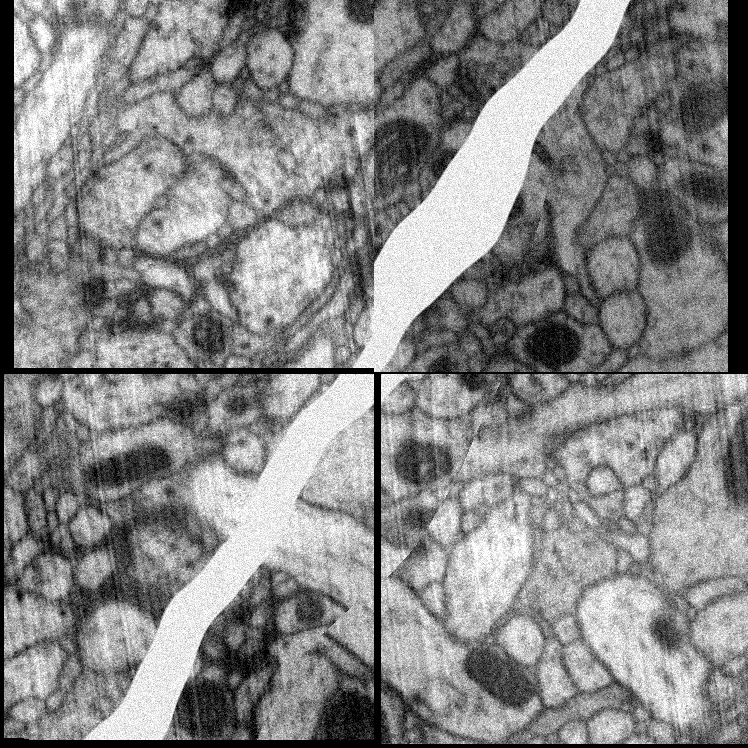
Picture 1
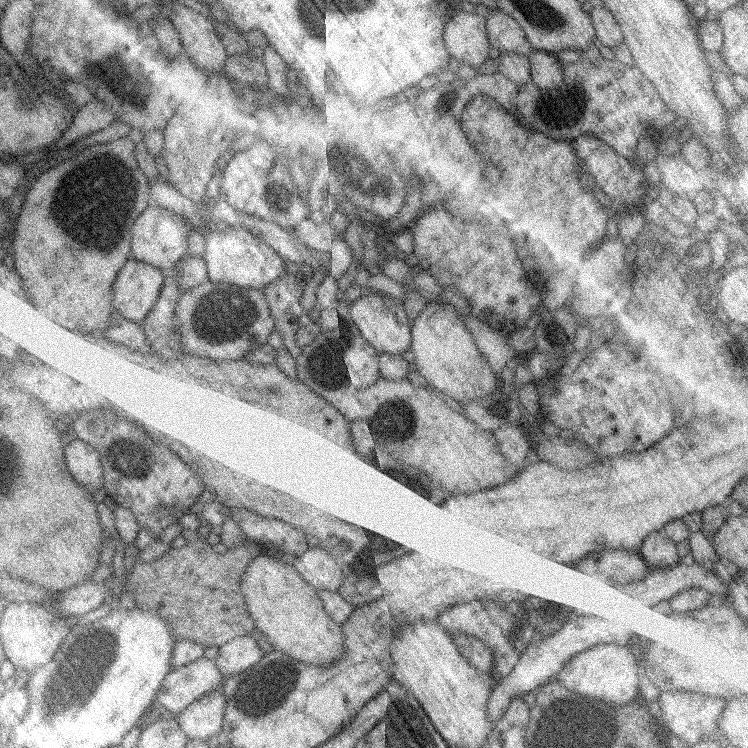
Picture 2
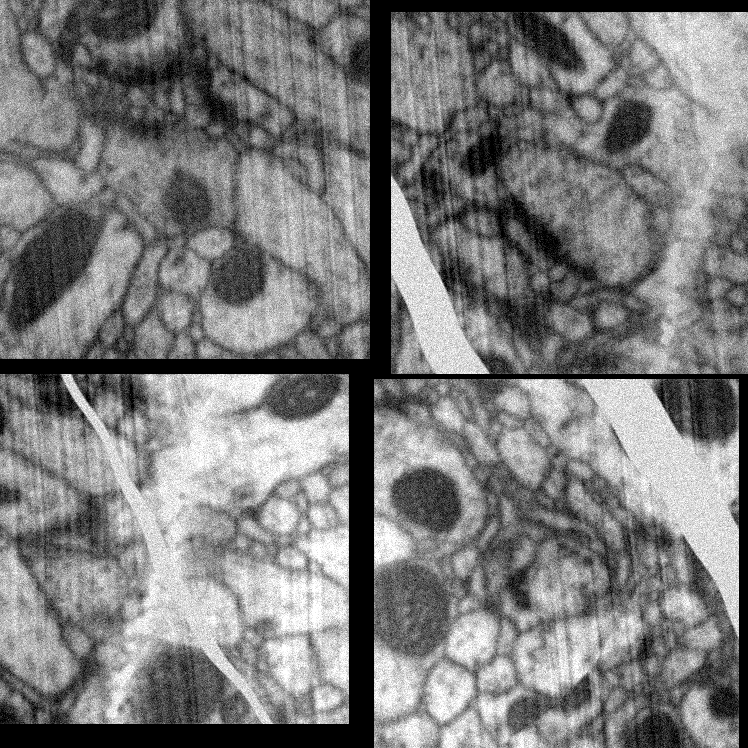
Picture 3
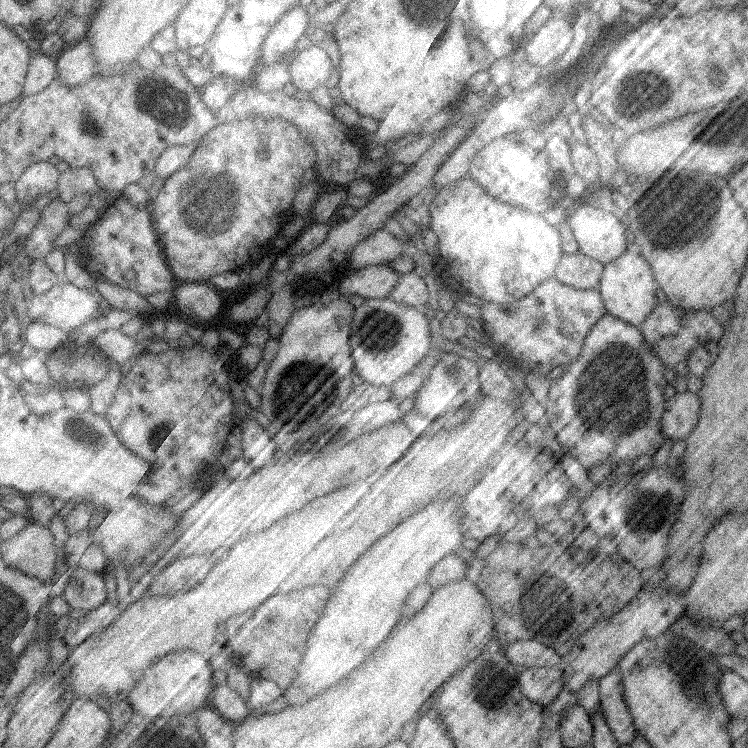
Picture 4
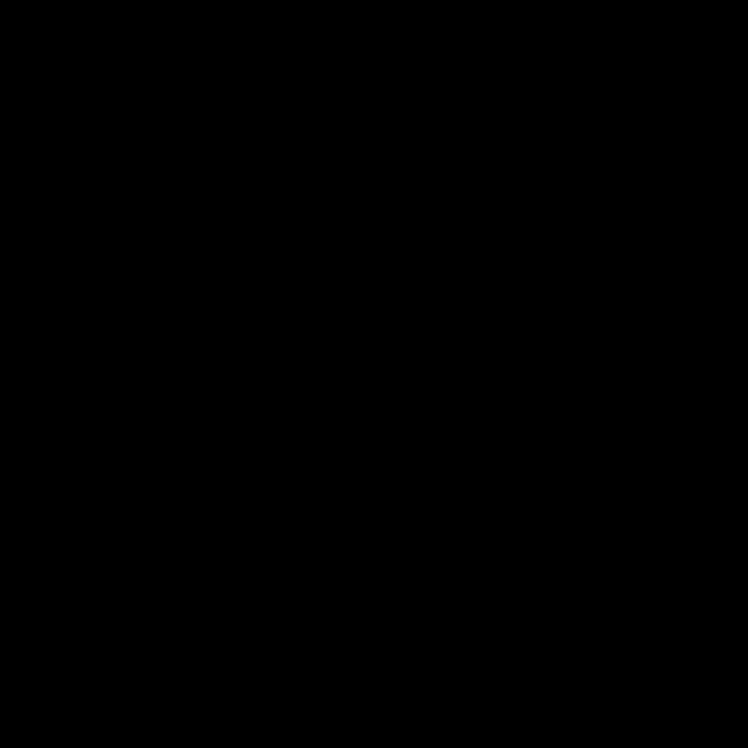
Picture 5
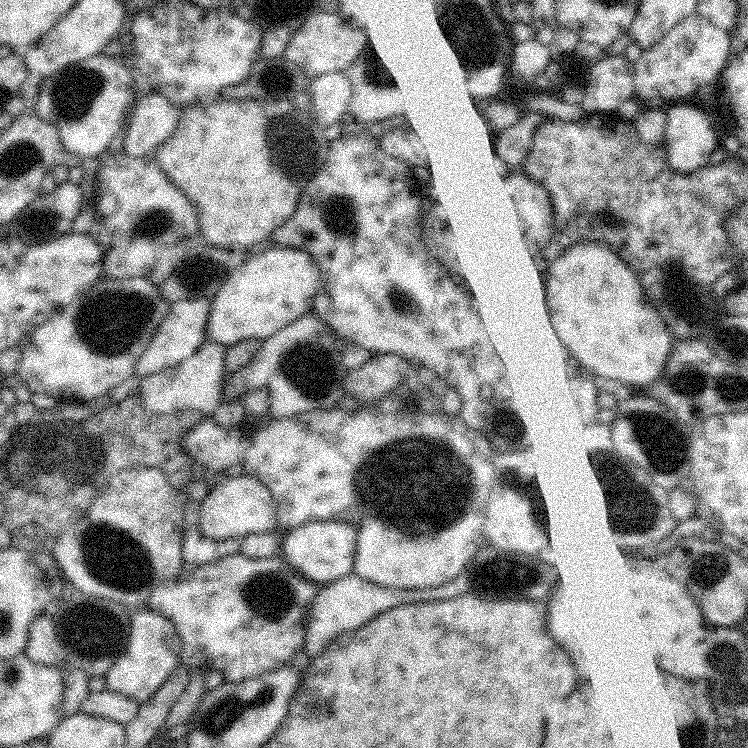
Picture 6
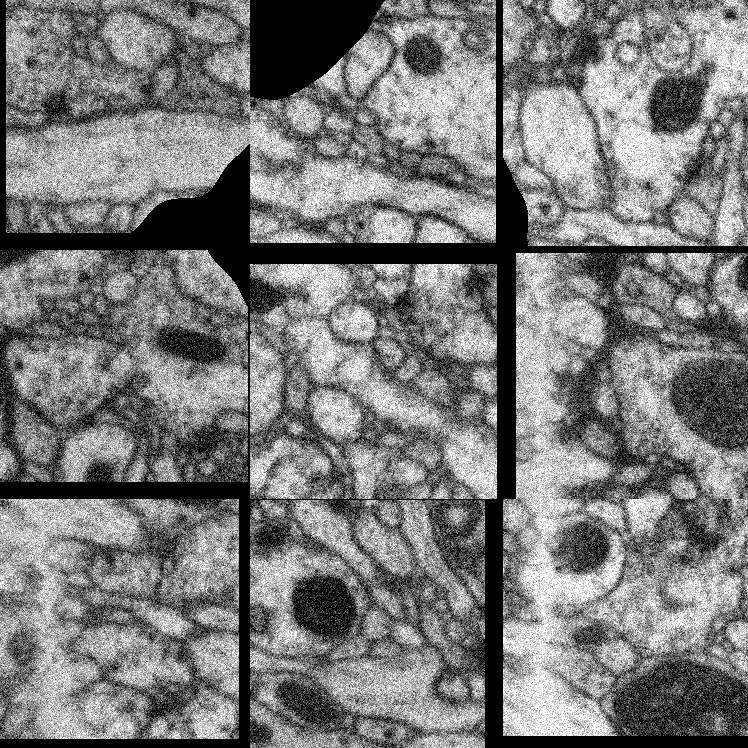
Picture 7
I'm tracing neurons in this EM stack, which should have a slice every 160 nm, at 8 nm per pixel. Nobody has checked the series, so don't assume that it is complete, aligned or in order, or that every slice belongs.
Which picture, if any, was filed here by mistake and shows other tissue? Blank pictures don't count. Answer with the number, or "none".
6

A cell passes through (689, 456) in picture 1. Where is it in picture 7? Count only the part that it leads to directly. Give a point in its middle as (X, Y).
(568, 8)

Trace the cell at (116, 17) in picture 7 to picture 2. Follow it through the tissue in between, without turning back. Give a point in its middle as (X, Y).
(609, 673)

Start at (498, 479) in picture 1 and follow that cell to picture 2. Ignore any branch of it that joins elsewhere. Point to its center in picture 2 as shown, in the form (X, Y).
(271, 531)

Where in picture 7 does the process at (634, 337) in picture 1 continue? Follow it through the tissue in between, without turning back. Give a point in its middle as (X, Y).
(336, 413)

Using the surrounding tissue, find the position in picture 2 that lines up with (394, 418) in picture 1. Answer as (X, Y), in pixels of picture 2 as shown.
(405, 394)

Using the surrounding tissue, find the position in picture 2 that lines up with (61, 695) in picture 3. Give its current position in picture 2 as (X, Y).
(462, 728)

